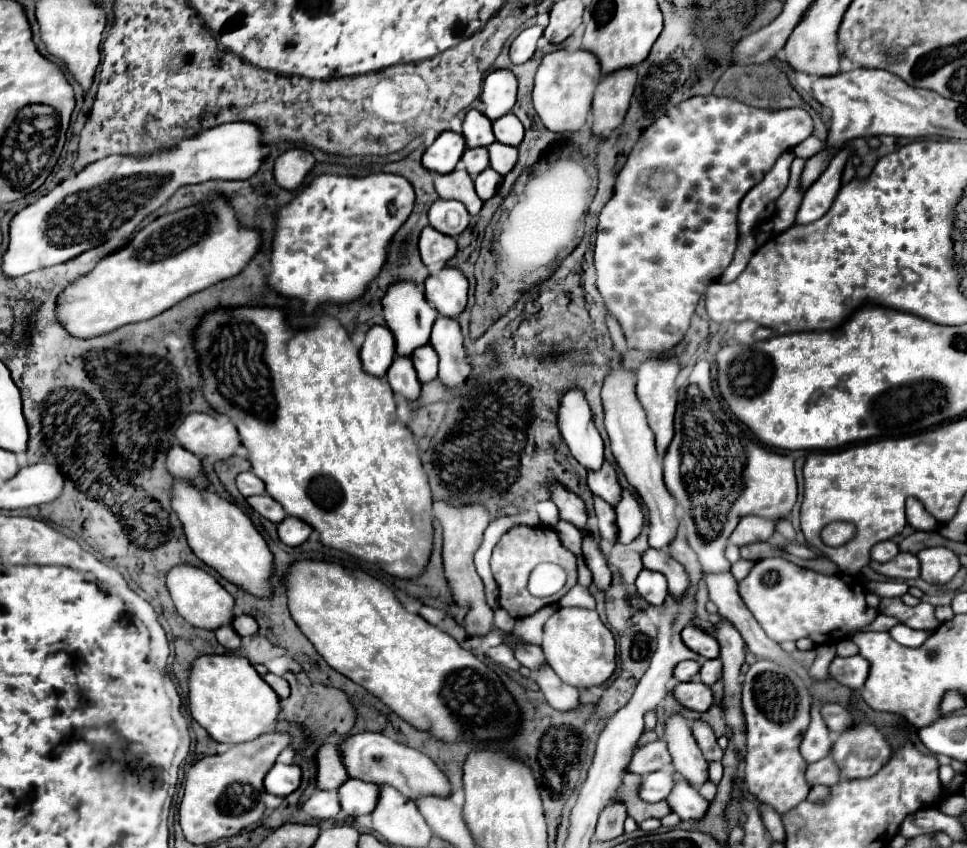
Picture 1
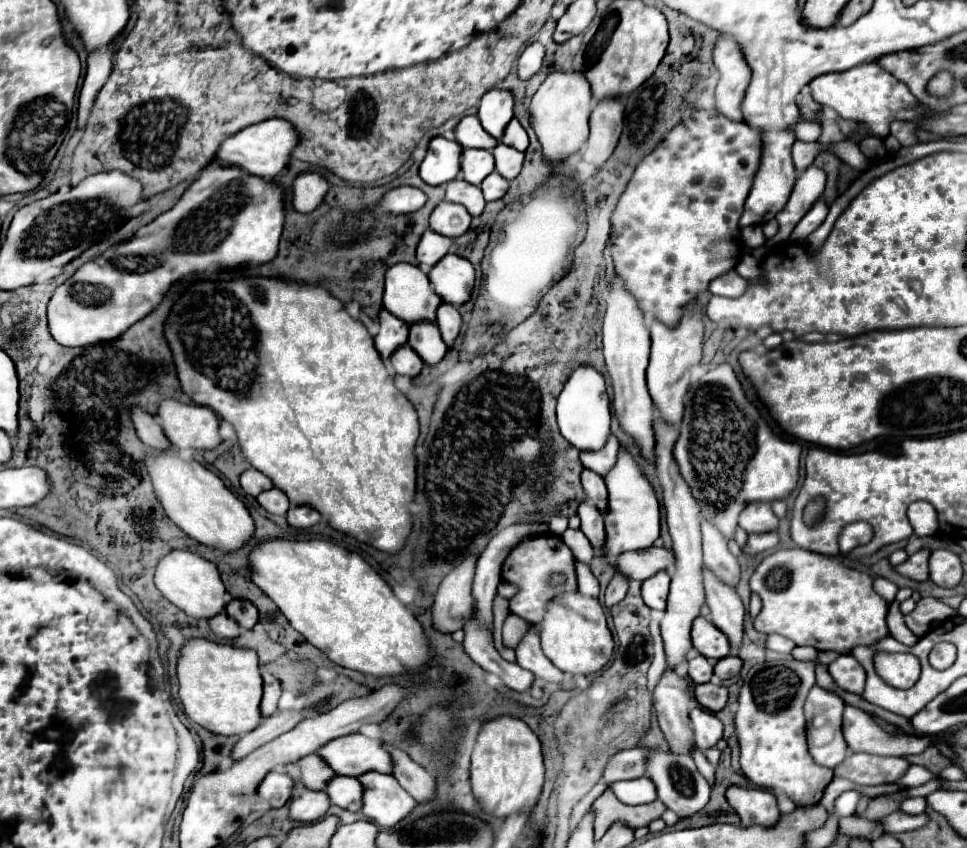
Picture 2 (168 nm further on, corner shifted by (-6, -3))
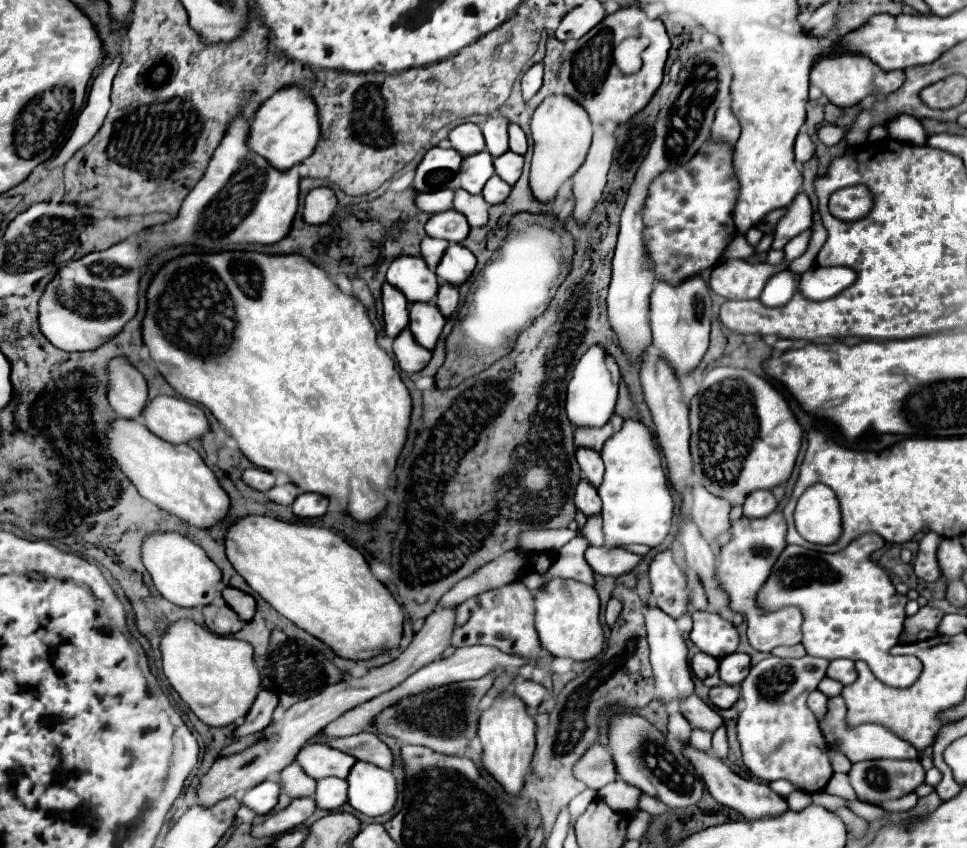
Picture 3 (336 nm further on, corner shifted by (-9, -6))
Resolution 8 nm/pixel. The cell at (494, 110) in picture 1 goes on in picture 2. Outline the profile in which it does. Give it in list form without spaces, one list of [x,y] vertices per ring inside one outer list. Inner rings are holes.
[[[489,90],[481,98],[479,106],[481,126],[495,138],[501,140],[501,134],[509,120],[513,118],[513,96],[507,90]]]

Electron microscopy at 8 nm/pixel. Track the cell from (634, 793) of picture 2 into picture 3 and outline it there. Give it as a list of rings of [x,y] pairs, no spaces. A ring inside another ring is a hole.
[[[616,779],[614,783],[608,783],[606,787],[602,787],[598,791],[598,797],[602,797],[604,801],[608,801],[608,805],[612,805],[612,809],[620,809],[620,813],[634,813],[638,811],[638,801],[642,797],[642,791],[626,785],[622,779]]]

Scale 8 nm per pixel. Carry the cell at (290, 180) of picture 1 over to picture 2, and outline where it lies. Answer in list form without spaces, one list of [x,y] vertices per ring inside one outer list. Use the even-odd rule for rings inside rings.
[[[315,172],[299,174],[293,182],[293,206],[297,212],[309,214],[313,212],[325,198],[329,190],[329,182]]]

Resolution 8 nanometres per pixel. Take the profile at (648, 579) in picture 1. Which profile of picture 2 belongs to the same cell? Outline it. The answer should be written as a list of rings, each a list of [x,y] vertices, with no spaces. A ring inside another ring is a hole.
[[[663,570],[661,574],[653,574],[653,578],[647,578],[643,582],[643,600],[653,610],[665,610],[667,606],[667,594],[669,594],[669,574]]]

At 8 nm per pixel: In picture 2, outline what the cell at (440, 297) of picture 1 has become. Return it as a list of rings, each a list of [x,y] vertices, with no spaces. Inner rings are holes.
[[[447,254],[441,262],[437,262],[437,266],[431,268],[429,280],[433,284],[433,290],[437,290],[445,302],[459,306],[471,296],[475,270],[467,258]]]

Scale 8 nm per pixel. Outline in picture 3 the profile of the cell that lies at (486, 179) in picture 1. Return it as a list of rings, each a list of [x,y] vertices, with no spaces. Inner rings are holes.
[[[494,175],[494,177],[490,177],[488,183],[484,185],[482,197],[486,199],[488,205],[496,205],[496,203],[504,201],[504,199],[510,195],[510,189],[512,189],[512,187],[510,187],[508,183],[504,183],[498,175]]]

